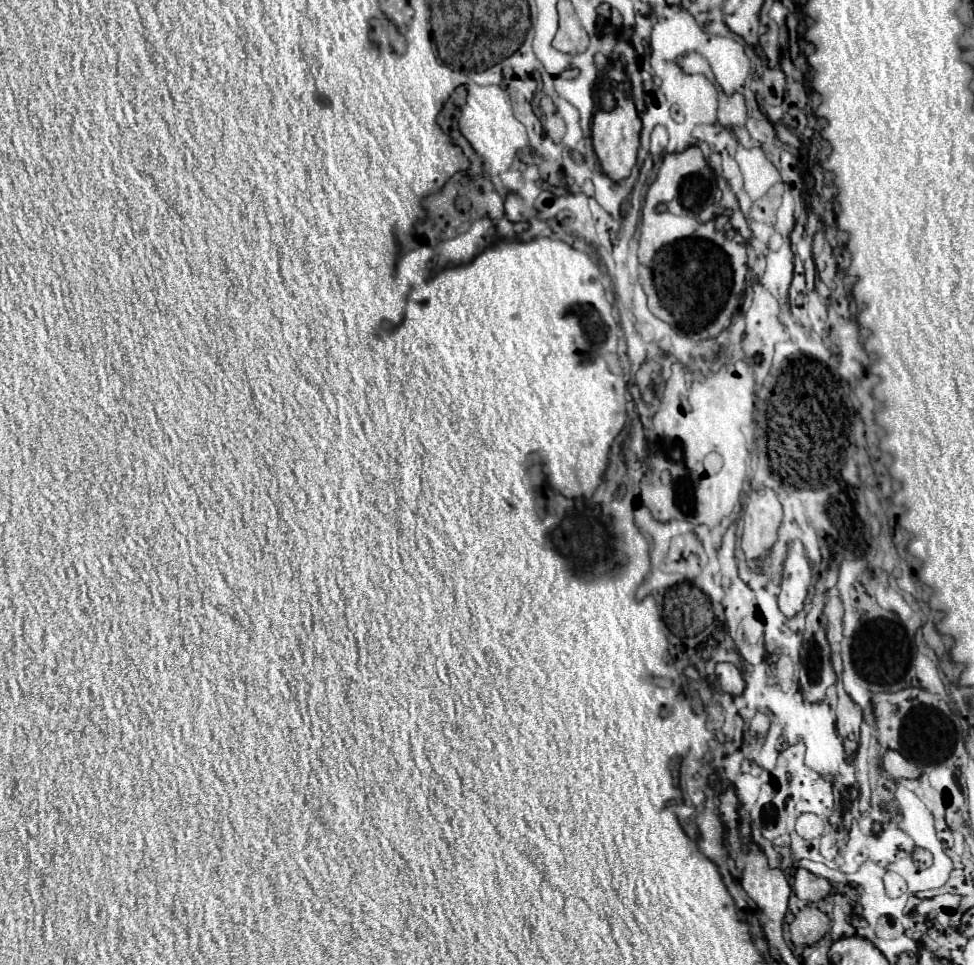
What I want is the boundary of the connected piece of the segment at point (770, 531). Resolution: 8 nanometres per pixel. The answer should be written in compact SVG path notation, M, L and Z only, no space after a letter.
M772 489L752 491L744 511L742 549L746 553L748 567L758 569L758 561L770 557L772 545L778 539L778 527L782 523L782 507Z

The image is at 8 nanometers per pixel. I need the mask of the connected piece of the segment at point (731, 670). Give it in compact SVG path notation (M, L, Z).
M718 663L716 669L714 669L718 681L720 681L720 687L724 693L736 697L744 691L744 679L742 679L742 671L738 667L734 667L732 663Z

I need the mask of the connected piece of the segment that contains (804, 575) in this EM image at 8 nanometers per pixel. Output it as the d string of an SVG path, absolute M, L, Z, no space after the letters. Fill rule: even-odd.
M794 541L788 547L788 559L784 563L784 575L782 575L782 589L778 595L780 611L788 619L802 611L810 583L812 583L812 571L804 555L804 547L800 541Z

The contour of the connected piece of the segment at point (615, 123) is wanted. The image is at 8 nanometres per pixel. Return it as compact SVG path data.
M614 61L614 65L608 69L608 79L618 81L618 89L616 89L616 101L618 107L610 113L606 111L598 111L594 115L594 131L592 131L592 143L594 143L594 151L598 155L600 167L602 171L608 175L608 179L612 183L620 183L622 179L626 179L632 171L632 167L636 165L636 155L638 155L638 147L640 147L640 117L636 113L634 101L630 99L630 95L626 95L626 91L630 91L630 83L626 79L626 73L622 69L622 65L618 61Z

